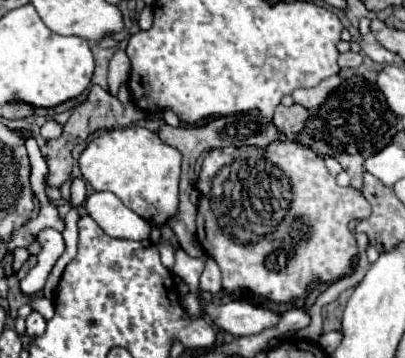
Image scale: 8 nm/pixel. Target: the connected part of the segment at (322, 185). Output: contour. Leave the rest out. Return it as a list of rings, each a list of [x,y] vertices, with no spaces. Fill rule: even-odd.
[[[279,105],[277,111],[275,111],[275,117],[273,117],[273,123],[275,127],[285,135],[283,141],[273,141],[269,143],[267,147],[253,147],[253,145],[243,145],[243,147],[223,147],[223,149],[211,149],[209,155],[203,159],[203,165],[201,165],[201,173],[199,173],[199,193],[201,193],[201,205],[199,205],[199,211],[197,211],[197,237],[199,237],[199,243],[203,247],[203,251],[217,261],[221,273],[223,273],[223,289],[227,291],[235,291],[235,289],[249,289],[253,291],[255,295],[261,295],[261,297],[267,297],[271,301],[277,301],[277,303],[287,303],[287,301],[293,301],[293,299],[299,299],[307,293],[307,287],[311,281],[319,279],[321,283],[333,283],[345,275],[349,275],[355,267],[355,261],[357,261],[357,241],[355,241],[355,235],[349,231],[349,221],[357,219],[357,217],[367,217],[369,215],[369,203],[365,201],[365,197],[361,195],[361,191],[353,189],[353,187],[339,187],[335,177],[329,173],[329,169],[325,167],[325,161],[319,153],[315,153],[311,147],[303,145],[297,137],[303,133],[307,121],[309,121],[311,113],[301,107],[301,105],[291,105],[291,107],[285,107],[285,105]]]

